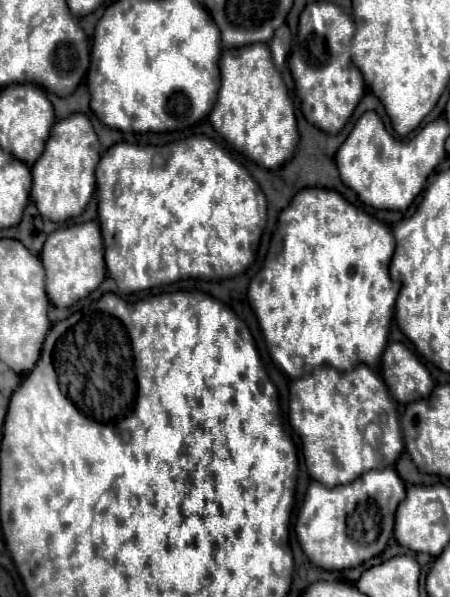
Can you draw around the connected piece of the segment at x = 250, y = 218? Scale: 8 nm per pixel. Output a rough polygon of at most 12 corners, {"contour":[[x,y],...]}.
{"contour":[[209,137],[115,143],[95,177],[121,293],[251,265],[267,219]]}

